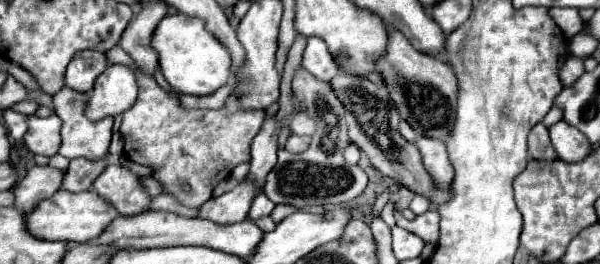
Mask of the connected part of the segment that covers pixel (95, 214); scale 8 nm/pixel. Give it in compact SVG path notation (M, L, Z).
M58 191L54 197L42 201L32 213L26 213L26 227L38 239L86 243L90 239L96 239L116 217L118 211L114 211L114 207L106 199L100 199L96 191L86 191L86 193Z

